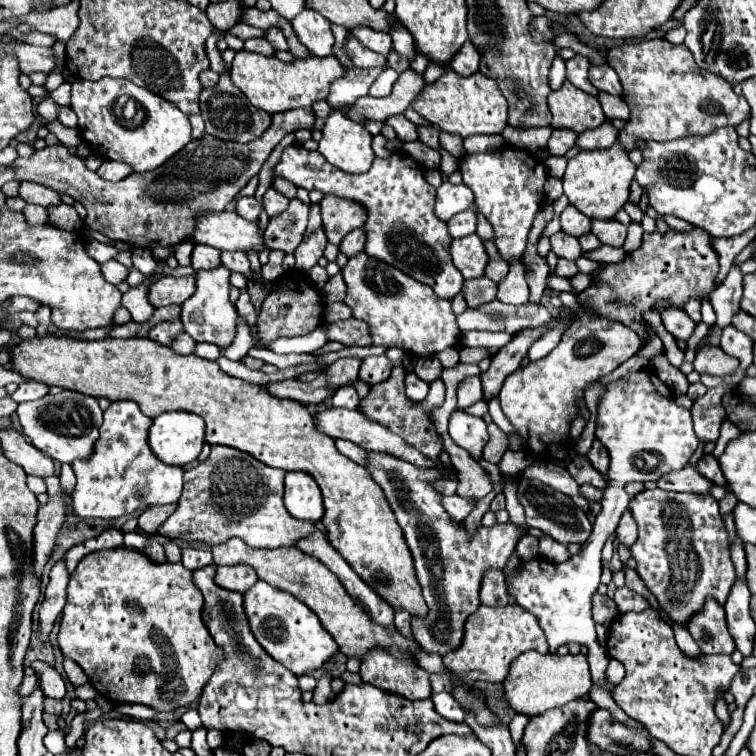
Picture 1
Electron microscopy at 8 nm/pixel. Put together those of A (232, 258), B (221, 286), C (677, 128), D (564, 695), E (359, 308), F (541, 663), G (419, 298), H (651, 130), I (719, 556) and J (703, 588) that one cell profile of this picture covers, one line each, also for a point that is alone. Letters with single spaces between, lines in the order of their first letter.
A
B
C H
D F
E G
I J

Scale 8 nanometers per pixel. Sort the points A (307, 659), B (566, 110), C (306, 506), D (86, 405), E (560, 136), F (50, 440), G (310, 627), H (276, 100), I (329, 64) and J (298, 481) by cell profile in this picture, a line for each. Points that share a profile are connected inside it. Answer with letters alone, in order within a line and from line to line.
A G
B
C J
D F
E
H I

